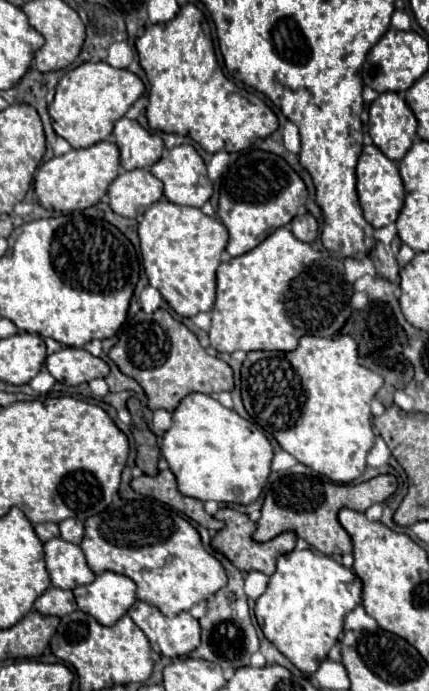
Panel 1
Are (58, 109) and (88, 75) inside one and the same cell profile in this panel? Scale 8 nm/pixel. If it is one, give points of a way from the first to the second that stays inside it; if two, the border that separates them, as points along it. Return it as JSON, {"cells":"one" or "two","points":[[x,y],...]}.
{"cells":"one","points":[[80,92]]}

